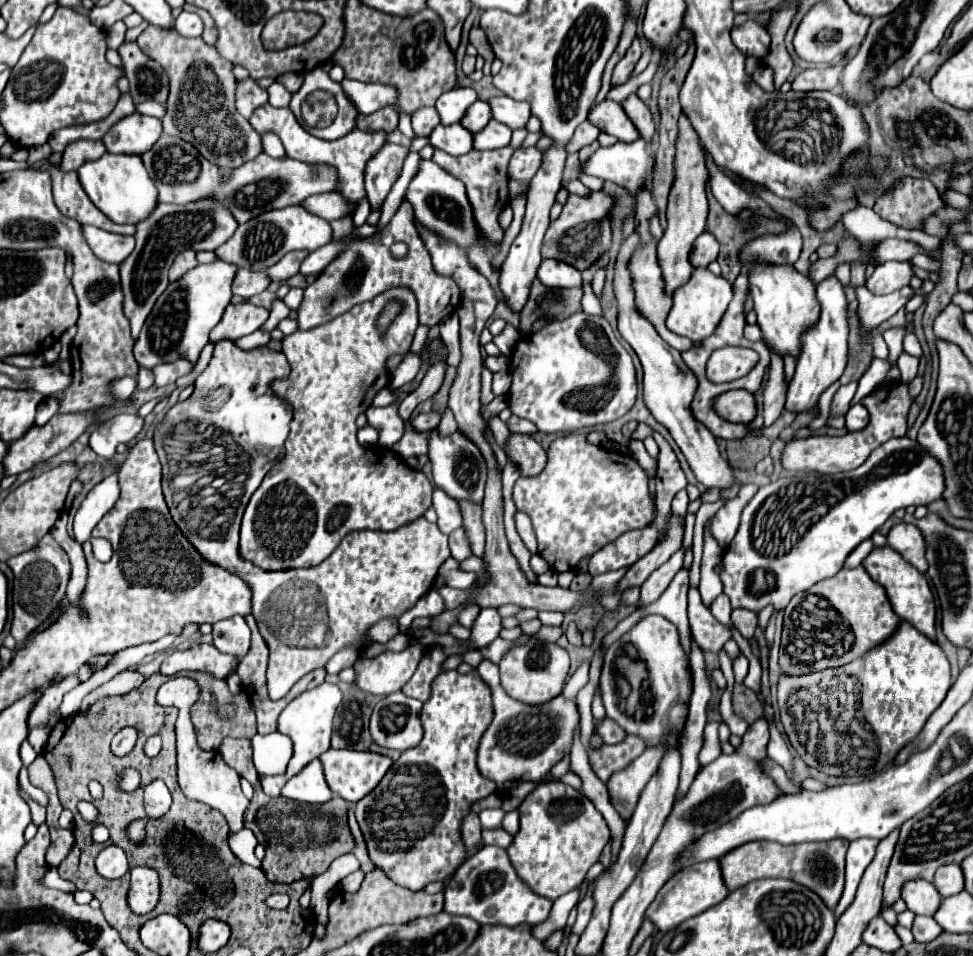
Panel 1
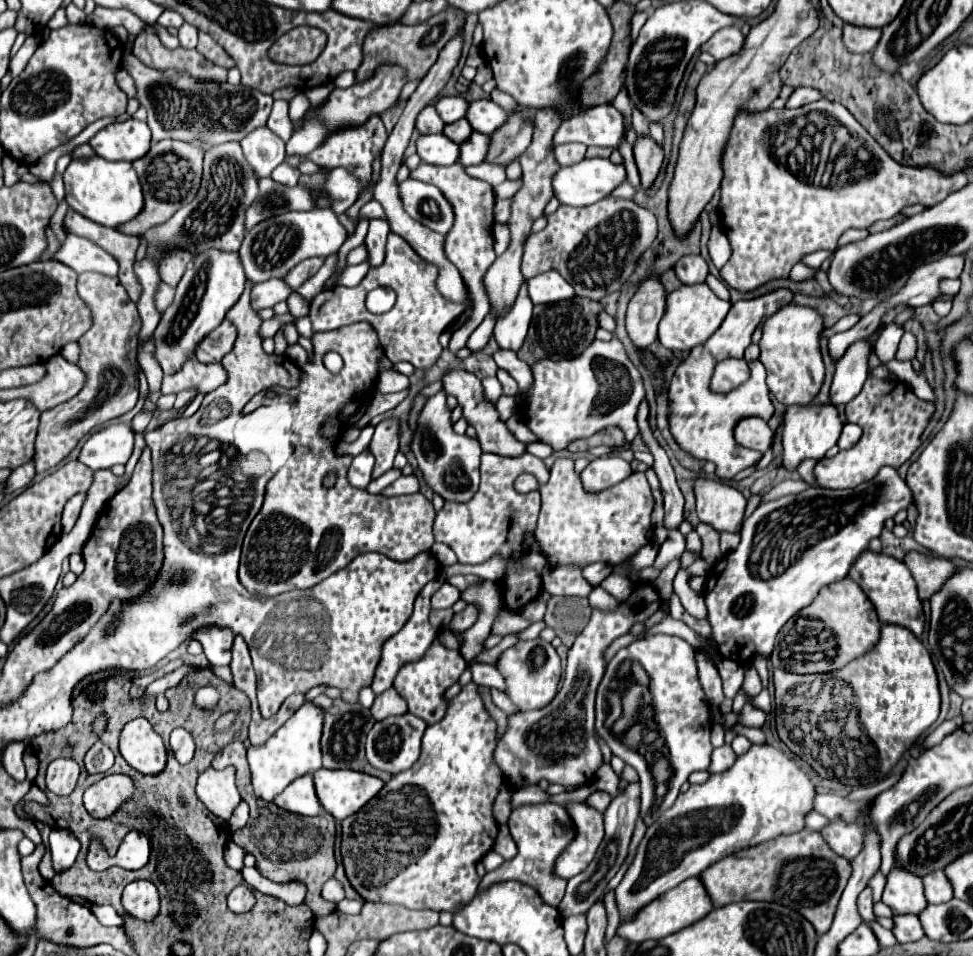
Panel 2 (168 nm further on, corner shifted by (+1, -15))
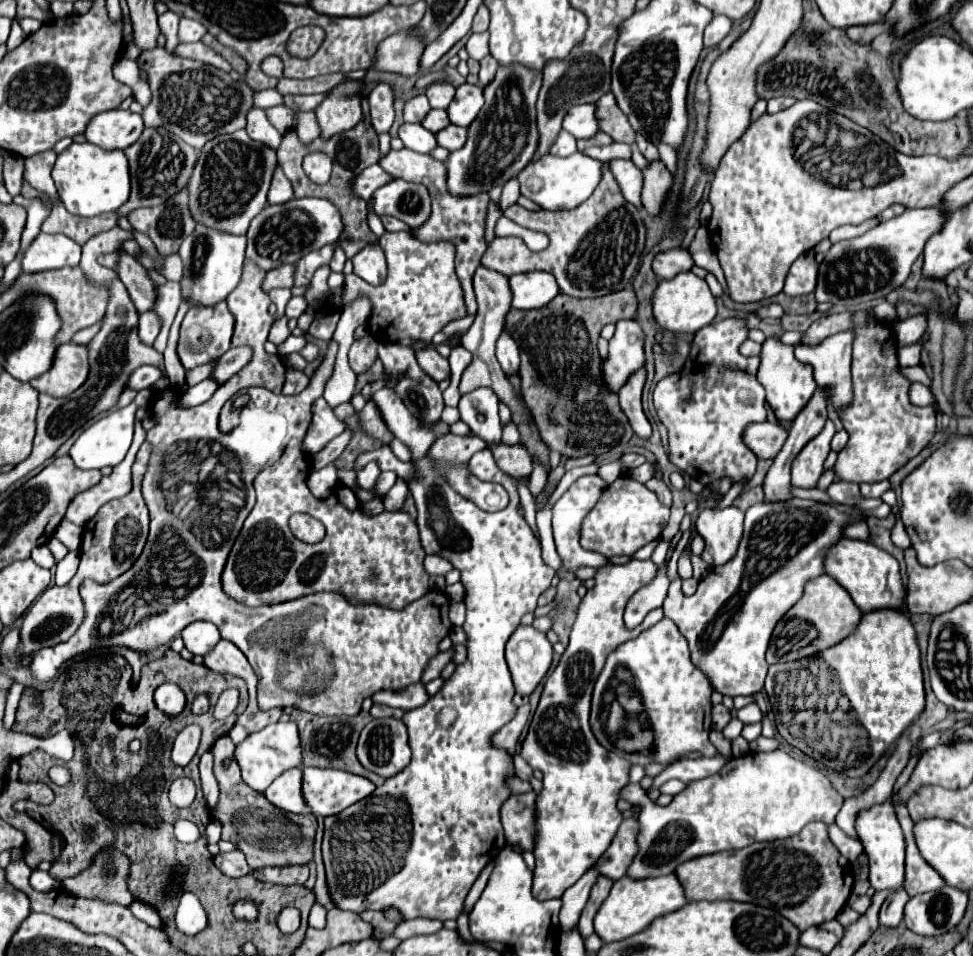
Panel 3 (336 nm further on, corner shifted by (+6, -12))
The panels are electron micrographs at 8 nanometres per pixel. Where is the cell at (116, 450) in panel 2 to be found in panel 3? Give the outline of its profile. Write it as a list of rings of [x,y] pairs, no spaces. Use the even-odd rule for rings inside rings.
[[[150,389],[146,393],[138,393],[138,397],[124,409],[112,411],[106,417],[98,419],[94,425],[90,425],[72,445],[70,457],[78,469],[102,469],[102,467],[116,467],[128,453],[134,437],[134,413],[140,405],[146,405],[150,399]]]

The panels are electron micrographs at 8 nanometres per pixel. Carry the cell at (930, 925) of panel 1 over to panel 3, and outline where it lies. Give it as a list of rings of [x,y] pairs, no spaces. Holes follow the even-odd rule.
[[[904,889],[890,893],[880,909],[880,925],[888,925],[888,927],[898,927],[902,917],[904,917],[904,905],[908,901],[908,893],[904,893]]]

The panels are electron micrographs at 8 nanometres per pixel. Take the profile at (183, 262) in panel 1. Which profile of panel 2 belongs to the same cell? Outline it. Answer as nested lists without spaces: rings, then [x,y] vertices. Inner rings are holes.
[[[169,252],[169,256],[165,258],[165,262],[161,264],[161,280],[165,284],[169,284],[171,288],[175,288],[181,280],[181,276],[185,274],[185,268],[189,264],[189,260],[193,260],[193,256],[189,252]]]

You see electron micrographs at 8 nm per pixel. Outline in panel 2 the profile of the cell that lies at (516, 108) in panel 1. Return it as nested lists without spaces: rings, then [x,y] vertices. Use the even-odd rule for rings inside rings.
[[[475,100],[469,104],[467,120],[473,130],[483,132],[483,134],[493,134],[495,128],[501,128],[509,114],[497,106],[493,100]]]

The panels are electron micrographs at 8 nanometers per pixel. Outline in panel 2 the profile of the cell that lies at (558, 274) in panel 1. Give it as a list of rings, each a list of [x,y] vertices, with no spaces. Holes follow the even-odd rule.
[[[543,272],[541,276],[529,280],[529,298],[533,300],[533,304],[551,304],[573,296],[573,286],[565,282],[557,272]]]

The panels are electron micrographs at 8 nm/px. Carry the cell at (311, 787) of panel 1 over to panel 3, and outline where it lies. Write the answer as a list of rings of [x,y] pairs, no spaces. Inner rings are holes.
[[[288,769],[264,791],[264,797],[288,813],[308,813],[308,805],[302,797],[302,769]]]

